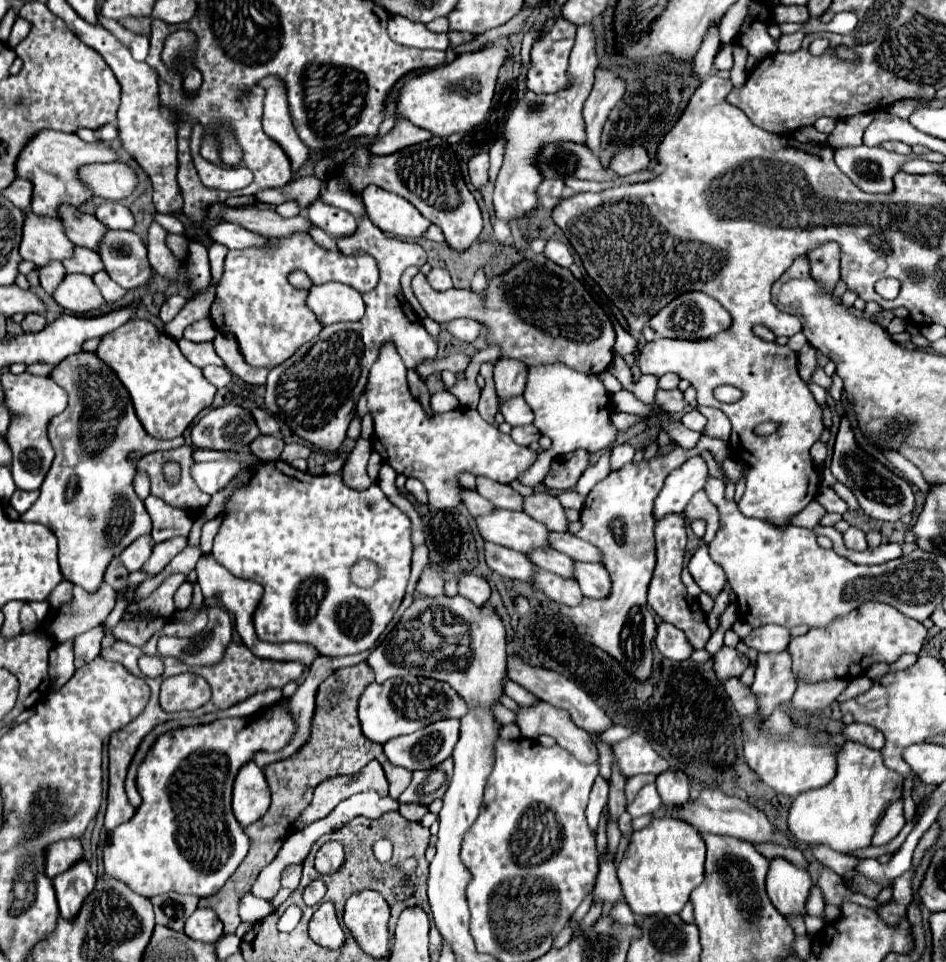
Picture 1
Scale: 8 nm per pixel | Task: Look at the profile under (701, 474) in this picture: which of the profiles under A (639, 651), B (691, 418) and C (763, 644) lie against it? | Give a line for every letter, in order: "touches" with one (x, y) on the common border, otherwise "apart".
A: touches (664, 481)
B: apart
C: apart

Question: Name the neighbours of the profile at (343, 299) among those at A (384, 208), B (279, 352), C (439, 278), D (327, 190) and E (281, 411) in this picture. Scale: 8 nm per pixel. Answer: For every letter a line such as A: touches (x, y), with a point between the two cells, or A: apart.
A: apart
B: touches (340, 282)
C: apart
D: apart
E: touches (351, 321)

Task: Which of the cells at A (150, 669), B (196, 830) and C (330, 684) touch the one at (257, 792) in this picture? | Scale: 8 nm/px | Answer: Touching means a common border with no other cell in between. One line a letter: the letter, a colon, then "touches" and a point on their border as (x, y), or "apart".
A: apart
B: touches (231, 796)
C: touches (270, 801)

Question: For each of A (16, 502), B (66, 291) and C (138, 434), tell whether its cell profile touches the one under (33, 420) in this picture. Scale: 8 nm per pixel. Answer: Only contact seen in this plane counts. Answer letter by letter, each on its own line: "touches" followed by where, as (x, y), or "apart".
A: touches (28, 490)
B: apart
C: touches (47, 424)

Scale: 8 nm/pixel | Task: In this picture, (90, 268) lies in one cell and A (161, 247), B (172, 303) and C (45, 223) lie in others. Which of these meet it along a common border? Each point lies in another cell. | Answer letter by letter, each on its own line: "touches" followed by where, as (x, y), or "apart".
A: apart
B: apart
C: touches (70, 257)

